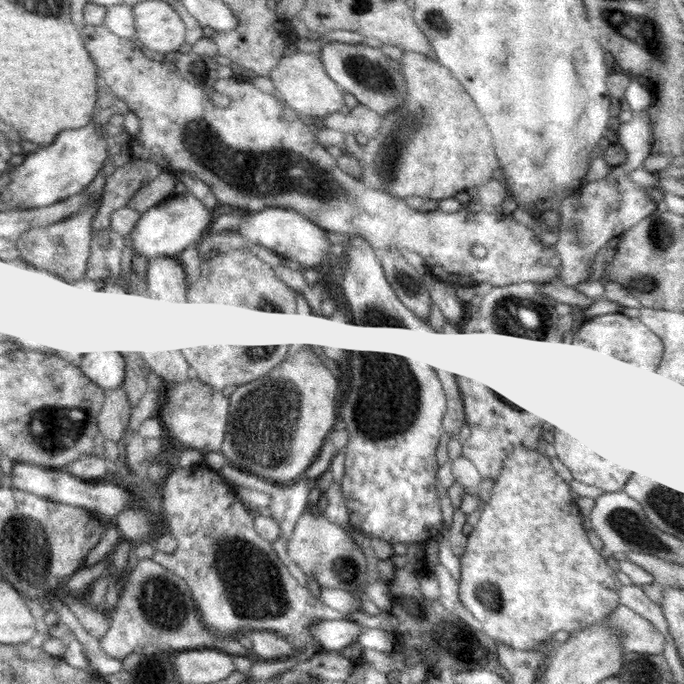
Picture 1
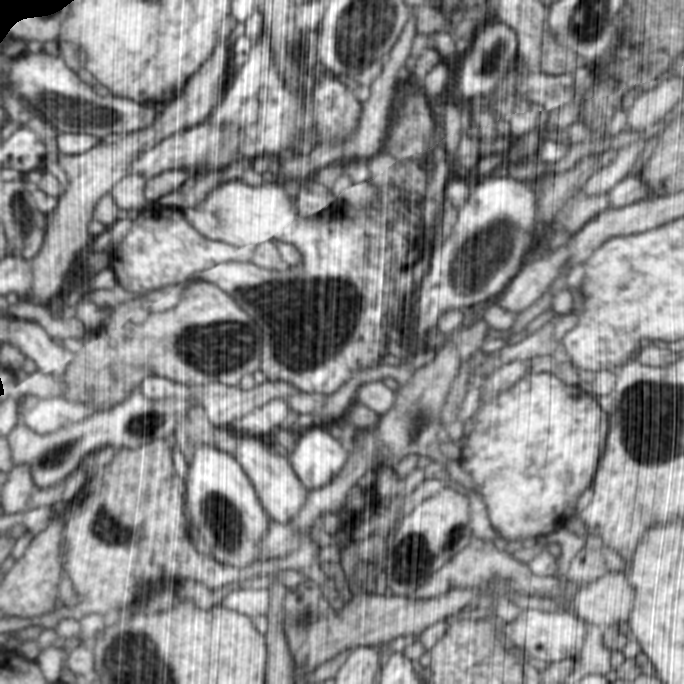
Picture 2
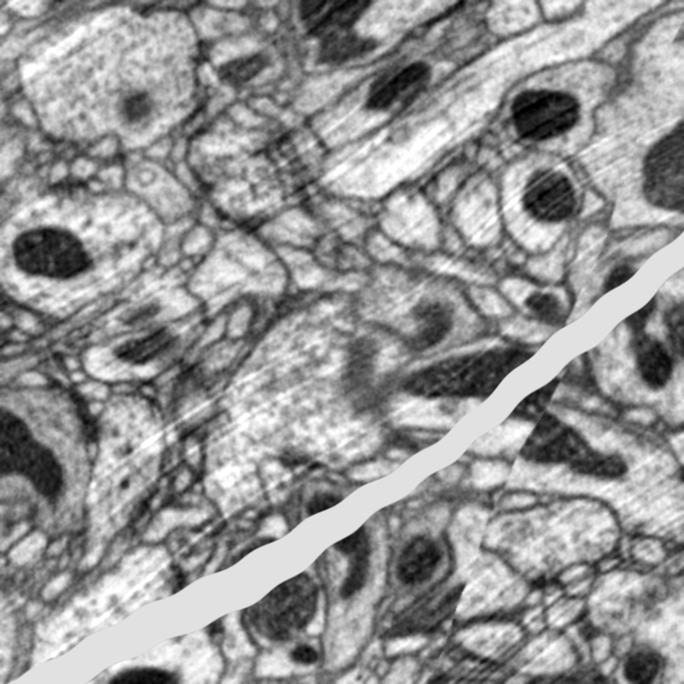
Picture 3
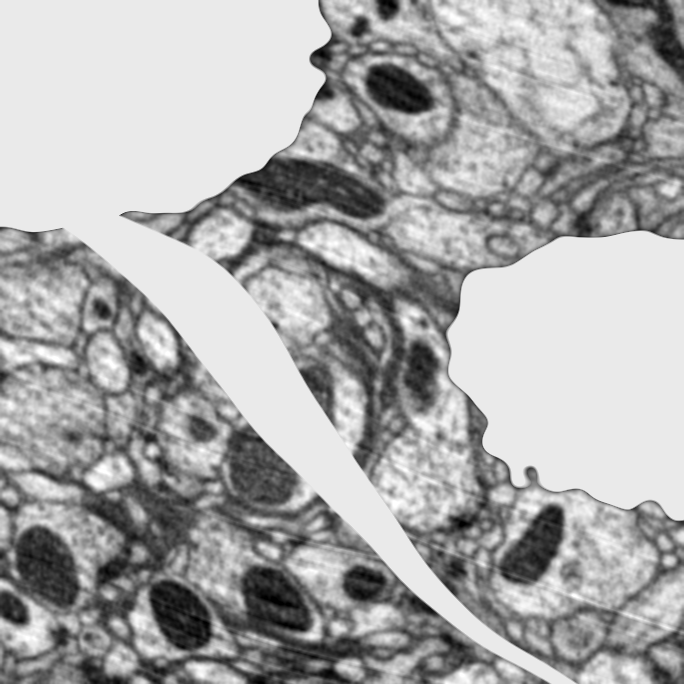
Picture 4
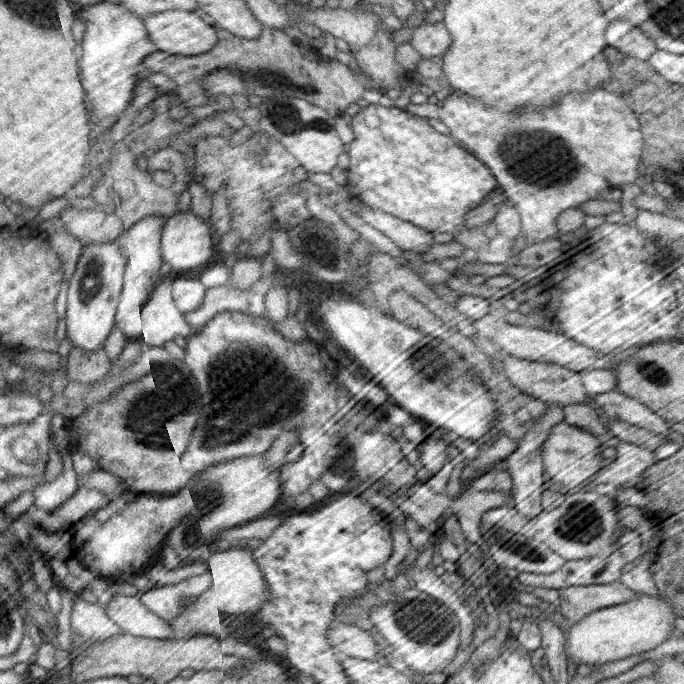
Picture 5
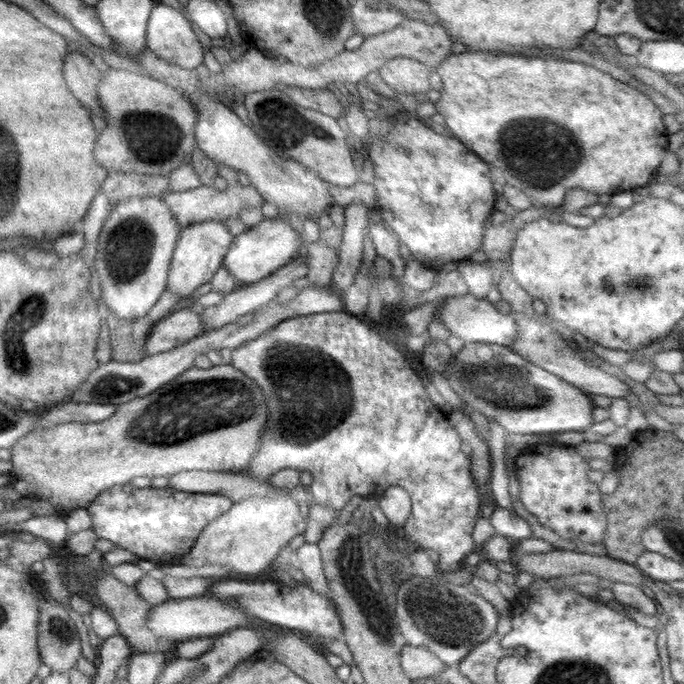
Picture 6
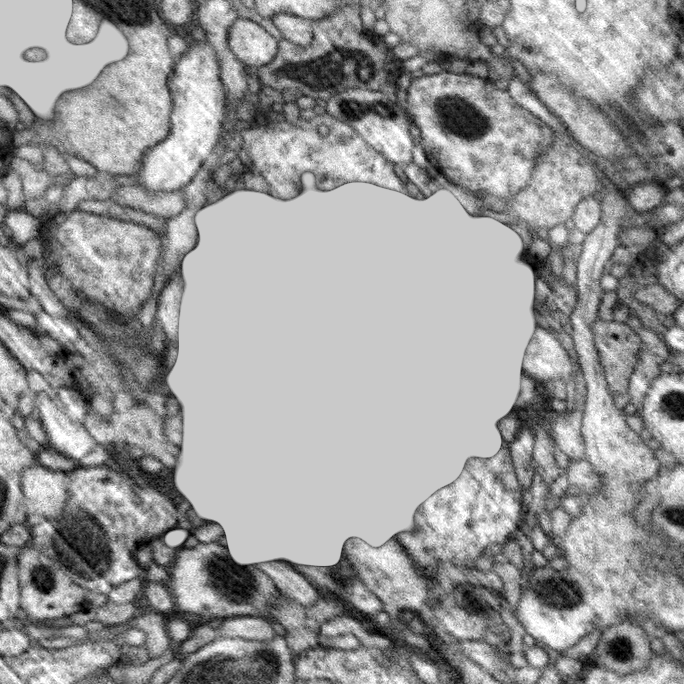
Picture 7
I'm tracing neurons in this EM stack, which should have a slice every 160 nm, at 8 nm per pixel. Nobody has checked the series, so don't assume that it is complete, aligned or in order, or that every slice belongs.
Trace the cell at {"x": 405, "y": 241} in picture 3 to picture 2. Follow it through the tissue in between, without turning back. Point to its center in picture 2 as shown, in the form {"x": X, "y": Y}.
{"x": 318, "y": 456}

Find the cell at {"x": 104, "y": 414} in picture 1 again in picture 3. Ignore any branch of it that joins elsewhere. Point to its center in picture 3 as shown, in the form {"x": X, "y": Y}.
{"x": 549, "y": 267}

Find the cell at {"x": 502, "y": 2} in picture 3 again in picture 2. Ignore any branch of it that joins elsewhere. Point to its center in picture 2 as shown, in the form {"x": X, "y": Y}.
{"x": 355, "y": 678}

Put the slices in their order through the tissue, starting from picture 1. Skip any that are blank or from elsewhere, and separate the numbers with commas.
1, 4, 7, 5, 2, 6, 3

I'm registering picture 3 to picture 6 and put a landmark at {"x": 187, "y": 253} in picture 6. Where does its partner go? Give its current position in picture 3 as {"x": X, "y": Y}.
{"x": 495, "y": 224}

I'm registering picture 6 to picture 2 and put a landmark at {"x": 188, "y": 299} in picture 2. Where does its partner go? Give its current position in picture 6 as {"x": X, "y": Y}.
{"x": 196, "y": 467}

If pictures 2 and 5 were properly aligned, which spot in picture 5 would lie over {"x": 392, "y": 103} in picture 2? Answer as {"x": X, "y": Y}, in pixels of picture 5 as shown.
{"x": 404, "y": 544}

